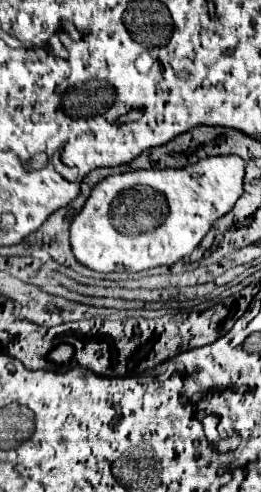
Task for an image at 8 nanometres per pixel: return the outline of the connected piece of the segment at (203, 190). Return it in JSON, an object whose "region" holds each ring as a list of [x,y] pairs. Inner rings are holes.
{"region":[[[221,155],[189,165],[185,169],[151,169],[111,175],[91,189],[91,195],[79,215],[71,221],[69,243],[75,259],[99,273],[111,271],[145,271],[159,265],[173,265],[175,261],[193,253],[213,223],[229,213],[235,201],[243,195],[245,161],[237,155]]]}

